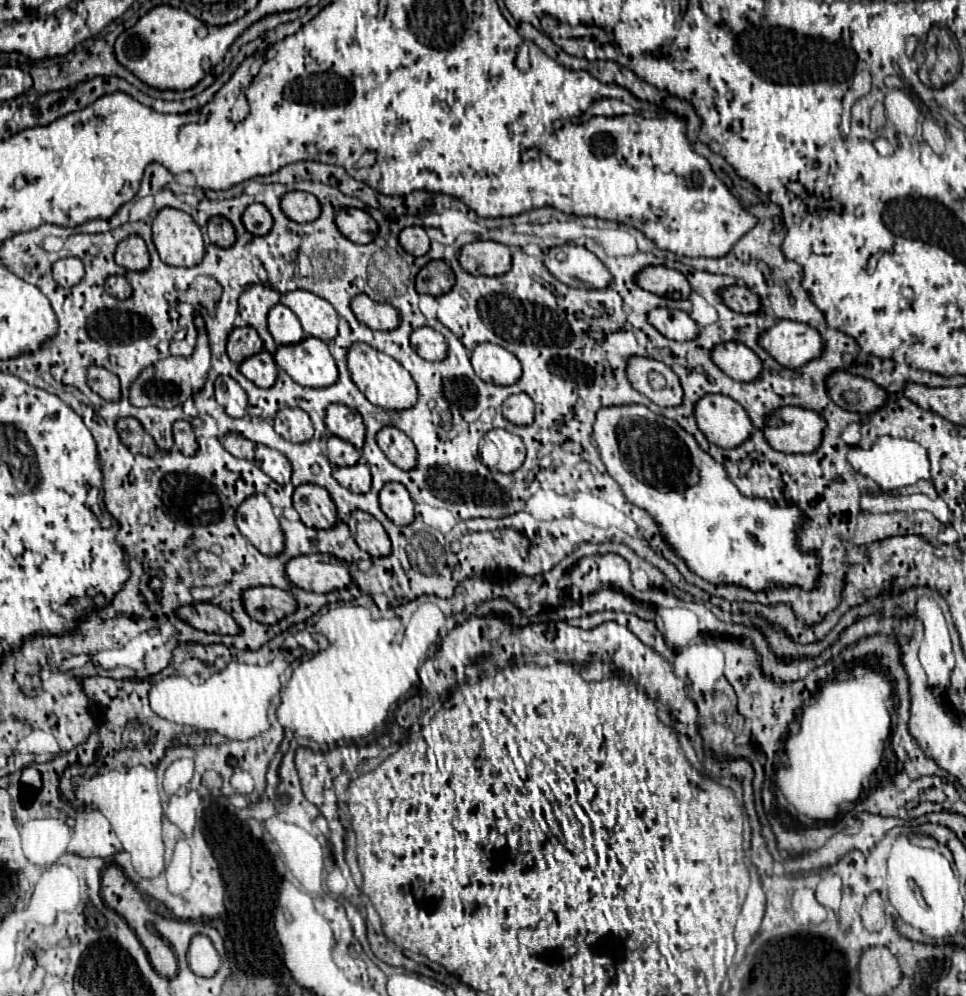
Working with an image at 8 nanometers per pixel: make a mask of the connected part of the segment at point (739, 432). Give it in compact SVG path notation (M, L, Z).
M705 395L699 399L695 417L703 435L723 449L743 445L753 433L753 423L745 409L725 395Z

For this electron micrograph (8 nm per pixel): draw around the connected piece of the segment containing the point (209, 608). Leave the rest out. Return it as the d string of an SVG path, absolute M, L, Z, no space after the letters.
M195 603L185 605L177 611L179 619L187 621L195 629L201 629L205 633L219 633L219 635L237 635L241 629L235 623L235 619L223 611L221 607L213 603Z

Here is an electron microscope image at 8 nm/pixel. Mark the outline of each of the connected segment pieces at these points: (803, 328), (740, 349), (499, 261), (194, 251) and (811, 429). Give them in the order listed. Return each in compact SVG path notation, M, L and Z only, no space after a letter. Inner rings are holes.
M781 319L775 327L767 329L759 343L787 369L799 369L823 353L823 339L817 329L787 319Z
M735 341L721 343L719 347L713 349L711 357L713 357L713 363L735 381L751 383L763 371L761 359L743 343L735 343Z
M475 241L463 247L459 263L471 275L497 277L511 269L511 251L507 245L495 241Z
M165 207L153 221L153 243L163 263L173 267L193 267L203 261L205 241L191 215Z
M781 407L775 411L775 417L781 419L779 427L765 427L765 439L769 445L781 453L813 453L823 439L823 431L827 427L825 419L803 407Z

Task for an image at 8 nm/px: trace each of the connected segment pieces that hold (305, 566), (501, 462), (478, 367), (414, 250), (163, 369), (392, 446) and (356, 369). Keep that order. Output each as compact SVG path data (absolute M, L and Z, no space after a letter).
M301 555L287 563L287 579L313 593L329 593L351 585L349 565L333 555Z
M503 429L486 433L481 439L479 453L484 465L501 473L513 473L525 461L525 445L521 437Z
M481 343L473 349L471 365L475 373L493 385L513 385L521 377L521 363L519 359L493 343Z
M407 227L407 229L403 229L401 235L399 235L399 241L401 241L401 247L409 255L421 257L421 255L425 255L429 251L429 237L427 237L423 227Z
M195 313L193 323L197 327L197 345L193 355L189 357L167 357L157 361L155 365L147 367L141 371L141 375L135 379L135 383L131 385L131 393L129 399L135 407L165 407L165 409L173 409L177 405L183 405L187 399L191 399L195 393L199 393L207 381L207 373L211 369L211 349L209 349L209 339L205 333L205 321L199 313Z
M383 427L377 435L377 443L393 465L397 465L403 471L415 469L417 449L403 431L399 431L395 427Z
M355 343L349 349L349 355L347 355L347 367L349 367L351 379L355 381L359 391L373 405L383 407L383 409L401 411L401 409L409 409L409 407L413 407L417 403L417 385L415 385L413 377L393 357L389 357L389 355L373 349L373 347L365 345L365 343Z

